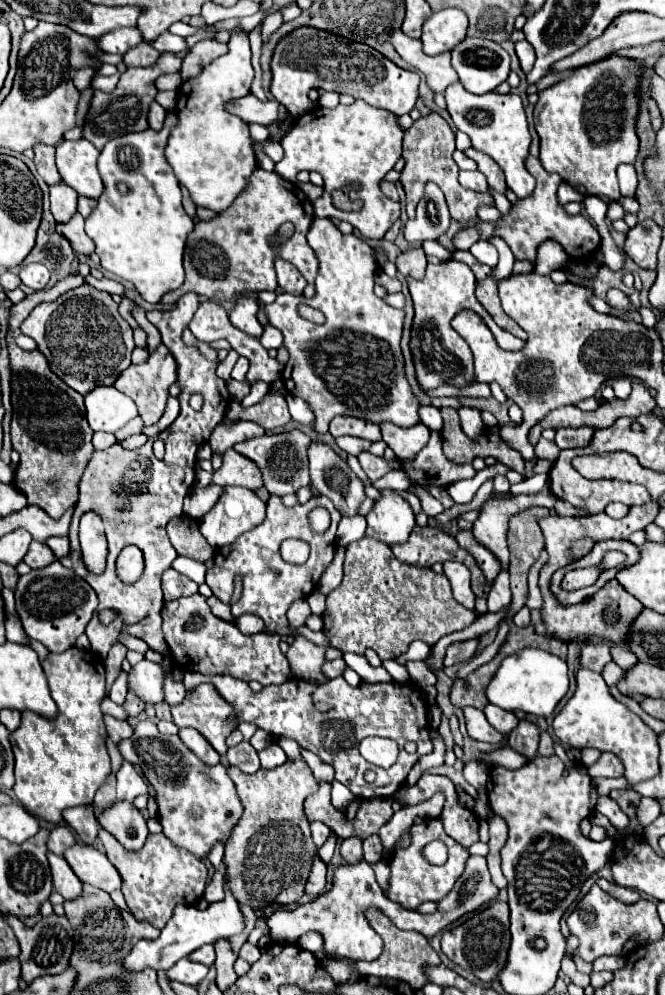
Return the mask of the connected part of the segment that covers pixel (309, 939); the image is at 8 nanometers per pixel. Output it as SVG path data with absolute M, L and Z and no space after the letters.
M307 932L307 934L303 934L303 936L297 940L297 944L299 944L303 950L309 950L309 952L313 952L313 954L321 954L321 952L324 952L323 939L317 932Z

